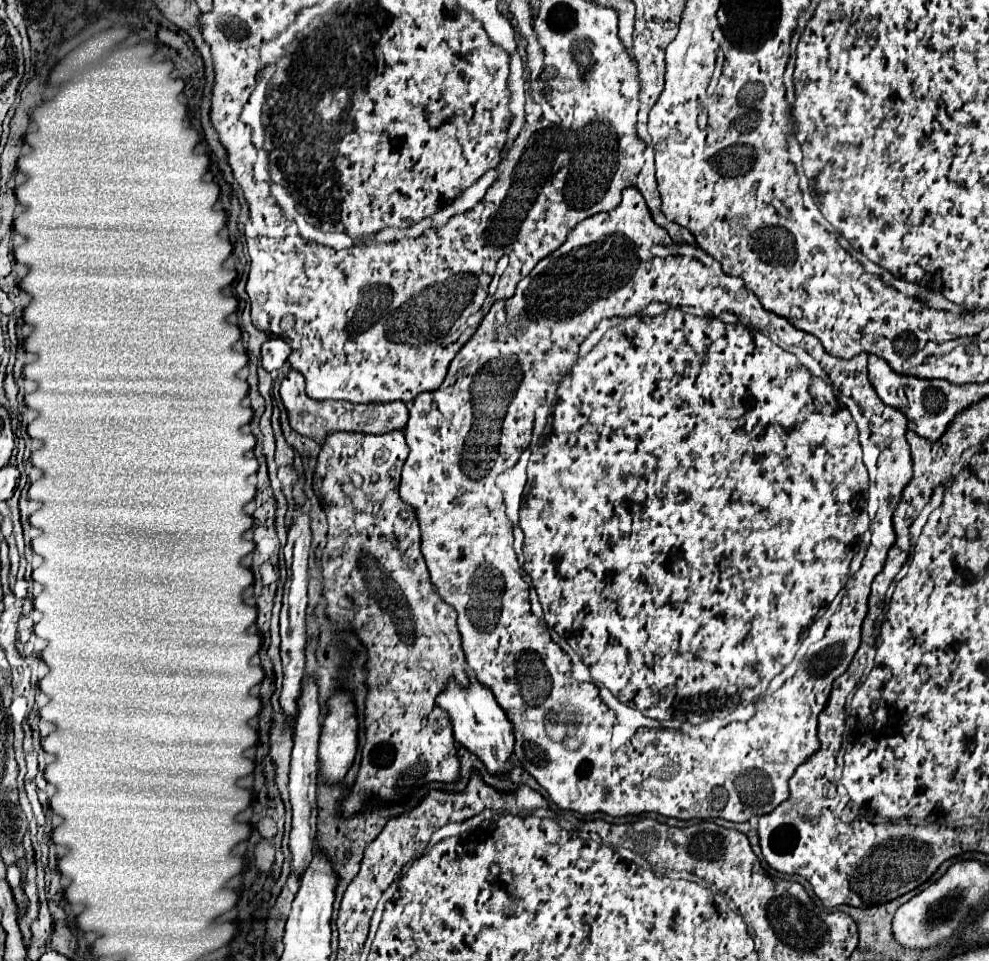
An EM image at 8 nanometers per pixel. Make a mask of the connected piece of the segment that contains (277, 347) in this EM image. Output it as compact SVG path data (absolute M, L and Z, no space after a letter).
M268 338L264 344L262 344L262 368L266 372L274 372L278 370L286 358L290 354L290 346L282 340L282 338Z

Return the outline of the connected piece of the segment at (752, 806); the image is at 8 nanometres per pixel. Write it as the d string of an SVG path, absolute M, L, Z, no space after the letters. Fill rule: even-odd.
M632 186L632 188L628 188L628 190L624 190L624 192L622 192L622 202L620 202L620 206L616 206L616 210L610 210L610 212L608 212L608 214L594 214L594 216L592 216L592 218L586 218L586 220L584 220L584 222L580 222L580 226L576 226L576 228L572 228L572 234L568 234L568 238L566 238L566 242L564 242L564 246L560 246L560 250L556 250L556 252L552 252L552 254L550 254L550 256L548 256L548 258L544 258L544 260L540 260L540 264L536 264L536 270L532 270L532 274L528 274L528 276L526 276L526 278L522 278L522 280L520 280L520 282L518 282L518 286L516 286L516 294L514 294L514 296L512 296L512 298L508 298L508 300L504 300L504 304L502 304L502 306L504 306L504 310L506 310L506 318L508 318L508 322L504 322L504 326L496 326L496 314L494 314L494 310L490 310L490 312L488 312L488 314L486 314L486 316L484 316L484 320L482 320L482 324L480 324L480 326L478 326L478 330L476 330L476 332L474 332L474 334L472 334L472 338L470 338L470 340L468 340L468 342L466 342L466 344L464 344L464 346L462 346L462 350L460 350L460 352L458 352L458 354L456 354L456 358L454 358L454 364L450 364L450 370L448 370L448 374L446 374L446 380L444 380L444 382L442 382L442 386L440 386L440 388L438 388L438 390L436 390L436 392L422 392L422 394L418 394L418 396L416 396L416 398L414 398L414 402L412 402L412 406L410 406L410 420L408 420L408 424L406 424L406 442L408 442L408 446L410 446L410 456L408 456L408 460L406 460L406 464L404 464L404 470L402 470L402 482L400 482L400 496L402 496L402 500L404 500L404 502L408 502L408 504L412 504L412 506L414 506L414 508L416 508L416 516L418 516L418 522L420 522L420 532L422 532L422 554L424 554L424 560L426 560L426 566L428 566L428 572L430 572L430 580L432 580L432 584L434 584L434 586L436 586L436 590L438 590L438 594L440 594L440 598L442 598L442 600L444 600L444 602L446 602L446 604L450 604L450 606L452 606L452 608L454 608L454 610L456 610L456 612L458 612L458 630L460 630L460 634L462 634L462 646L464 646L464 654L466 654L466 662L468 662L468 668L470 668L470 670L472 670L472 672L474 672L474 674L476 674L476 680L478 680L478 682L480 682L480 684L484 684L484 686L490 686L490 690L492 690L492 694L494 694L494 696L496 696L496 702L498 702L498 706L500 706L500 708L502 708L502 710L506 710L506 716L508 716L508 720L510 720L510 722L512 722L512 726L514 726L514 736L516 736L516 748L514 748L514 754L516 754L516 758L518 758L518 760L520 760L520 764L522 764L522 768L524 768L524 770L526 770L526 772L528 772L528 774L530 774L530 776L534 776L534 778L536 778L536 782L538 782L538 784L540 784L540 786L542 786L542 788L544 788L544 790L546 790L546 792L548 792L548 794L550 794L550 798L552 798L552 800L554 800L554 802L556 802L556 806L558 806L558 808L562 808L562 810L572 810L572 812L578 812L578 814L582 814L582 816L588 816L588 814L596 814L596 812L604 812L604 814L608 814L608 816L612 816L612 818L622 818L622 816L628 816L628 814L634 814L634 816L636 816L636 814L644 814L644 812L656 812L656 814L662 814L662 816L666 816L666 818L678 818L678 820L692 820L692 819L693 819L693 818L698 818L698 819L700 819L700 820L708 820L708 819L712 819L712 818L724 818L724 820L730 820L730 822L748 822L748 820L750 820L750 818L752 818L752 816L764 816L764 814L770 814L770 812L772 812L772 810L774 810L774 808L776 808L776 806L778 806L778 804L780 804L780 802L784 802L784 800L788 800L788 798L790 798L790 792L788 792L788 778L792 778L792 774L794 774L794 772L796 772L796 768L798 768L798 766L800 766L800 764L804 764L804 762L806 762L806 760L808 760L808 758L810 758L810 756L812 756L812 754L814 754L814 752L816 752L816 750L818 750L818 748L820 748L820 740L818 740L818 714L820 714L820 712L822 712L822 710L824 710L824 706L826 706L826 704L828 704L828 694L830 694L830 690L832 690L832 685L833 685L833 682L834 682L834 680L836 680L836 678L838 678L838 676L840 676L840 674L844 674L844 672L846 672L846 670L848 670L848 666L850 666L850 662L852 662L852 658L854 658L854 654L856 654L856 650L858 650L858 646L860 646L860 638L862 638L862 622L864 622L864 618L866 618L866 612L868 612L868 594L870 594L870 584L872 584L872 580L874 580L874 578L876 578L876 576L878 576L878 574L880 574L880 572L882 572L882 566L884 566L884 562L886 562L886 554L888 554L888 550L890 550L890 548L892 548L892 544L894 544L894 542L896 542L896 532L894 532L894 526L892 526L892 514L894 514L894 508L896 508L896 506L898 506L898 502L900 502L900 494L902 494L902 490L904 490L904 486L906 486L906 484L908 484L908 482L910 482L910 478L912 478L912 460L910 460L910 448L908 448L908 442L906 442L906 432L908 432L908 426L906 426L906 416L904 416L904 414L902 414L902 412L900 412L900 410L896 410L896 408L890 408L890 406L886 406L886 404L882 404L882 402L880 402L880 398L878 398L878 396L876 396L876 394L874 394L874 388L872 388L872 384L870 384L870 382L868 382L868 370L866 370L866 364L868 364L868 354L864 354L864 352L862 352L862 354L858 354L858 356L854 356L854 358L850 358L850 360L840 360L840 358L836 358L836 356L830 356L830 354L828 354L828 353L827 353L827 352L826 352L826 351L825 351L825 350L824 350L824 348L823 348L823 346L822 346L822 344L821 344L821 342L820 342L820 341L819 341L819 340L818 340L818 338L816 338L816 337L815 337L815 336L812 336L812 335L810 335L810 334L809 334L809 342L808 342L808 343L805 343L805 342L804 342L804 341L803 341L803 337L802 337L802 339L801 339L801 341L799 341L799 342L797 342L797 343L795 343L795 344L794 344L794 345L792 345L792 346L791 346L791 347L790 347L790 348L789 348L789 351L790 351L790 352L792 352L792 354L790 354L790 352L786 352L786 350L784 350L784 348L780 348L780 346L778 346L778 344L774 344L774 342L772 342L772 340L770 340L770 338L768 338L768 336L764 336L764 334L762 334L762 332L758 332L758 330L760 330L760 331L761 331L761 330L764 330L764 329L765 329L765 330L769 330L769 329L770 329L770 331L771 331L771 333L773 333L773 330L774 330L774 332L776 332L776 333L777 333L777 336L778 336L778 338L779 338L779 339L780 339L780 340L781 340L781 341L782 341L782 344L783 344L783 345L786 345L786 346L788 346L788 329L789 329L789 328L791 328L791 330L793 330L793 331L794 331L794 330L796 330L796 328L795 328L795 327L794 327L794 326L793 326L793 325L791 325L791 324L790 324L790 322L789 322L789 321L788 321L788 320L787 320L787 319L786 319L786 318L784 318L784 317L780 317L780 316L775 316L775 314L774 314L774 313L772 313L772 312L771 312L771 313L769 313L769 312L768 312L768 311L767 311L767 310L765 310L765 309L764 309L764 308L762 308L762 304L760 304L760 302L758 302L758 298L756 298L756 294L754 294L754 292L752 292L752 290L748 290L748 288L746 288L746 286L744 286L744 282L742 282L742 280L740 280L740 278L734 278L734 276L726 276L726 274L724 274L724 272L722 272L722 268L720 268L720 264L718 264L718 262L716 262L716 260L714 260L714 258L712 258L712 256L708 256L708 254L706 254L706 252L704 252L704 250L700 250L700 248L698 248L698 246L696 246L696 244L674 244L674 242L670 242L670 244L666 244L666 242L668 242L668 240L670 240L670 238L668 238L668 232L666 232L666 230L664 230L664 228L660 228L660 226L656 226L656 224L654 224L654 222L652 222L652 216L650 216L650 214L648 214L648 206L646 206L646 202L644 202L644 198L642 198L642 194L640 194L640 192L638 192L638 190L636 190L636 188L634 188L634 186ZM612 318L618 318L618 319L617 319L617 323L615 323L615 324L618 324L618 325L614 325L614 328L610 328L610 330L608 330L608 328L609 328L609 324L608 324L608 319L612 319ZM794 354L796 354L796 356L798 356L798 358L800 358L800 360L802 360L802 362L804 362L804 366L806 366L806 368L807 368L807 369L808 369L808 370L809 370L809 371L810 371L810 372L812 372L812 374L816 374L816 376L820 376L820 378L822 378L822 379L823 379L823 372L825 372L825 373L826 373L826 374L828 374L828 378L830 378L830 380L832 380L832 382L834 382L834 384L836 384L836 386L838 386L838 398L836 398L836 394L834 394L834 390L832 390L832 388L830 388L830 386L828 386L828 384L826 384L826 382L824 382L824 380L820 380L820 378L816 378L816 376L812 376L812 374L810 374L810 372L808 372L808 370L806 370L806 368L804 368L804 366L802 366L802 364L800 364L800 360L798 360L798 358L796 358L796 356L794 356ZM546 420L548 420L548 421L547 421L547 424L549 424L549 421L552 421L552 430L550 430L550 434L546 434L546 436L543 436L543 435L544 435L544 431L543 431L543 430L545 430L545 429L546 429L546 426L547 426L547 424L546 424ZM474 428L478 428L478 432L480 432L480 434L482 434L482 432L484 432L484 436L474 436L474 432L476 432L476 430L474 430ZM874 446L878 446L878 448L880 448L880 460L878 460L878 474L876 474L876 484L878 484L878 490L880 490L880 508L878 508L878 510L877 510L877 512L876 512L876 515L875 515L875 516L869 516L869 515L868 515L868 512L866 512L866 490L867 490L867 497L870 497L870 494L868 494L868 490L870 490L870 474L868 474L868 472L866 472L866 464L865 464L865 466L864 466L864 458L866 458L866 454L870 454L870 452L868 452L868 450L870 450L870 448L874 448ZM512 524L514 524L514 526L520 526L520 528L522 528L522 532L524 532L524 546L522 546L522 562L520 562L520 560L516 560L516 554L517 554L517 557L518 557L518 552L514 552L514 550L512 550L512 542L514 542L514 536L512 536ZM518 561L519 561L519 563L523 563L523 562L524 562L524 572L526 572L526 574L530 574L530 578L532 578L532 588L531 588L531 590L530 590L530 586L528 586L528 584L526 584L526 582L524 582L524 578L522 578L522 568L520 568L520 566L518 566ZM532 611L533 611L533 613L534 613L534 614L535 614L535 615L536 615L536 616L537 616L537 617L539 617L539 618L543 618L543 616L544 616L544 622L546 622L546 626L548 626L548 628L554 628L554 630L556 630L556 632L558 632L558 634L560 634L560 636L558 636L558 634L556 634L556 632L554 632L554 630L549 630L549 634L548 634L548 628L546 628L546 626L544 626L544 622L542 622L542 620L538 620L538 618L536 618L536 616L534 616L534 614L532 614ZM794 656L796 656L796 660L797 660L797 661L799 661L799 662L800 662L800 661L801 661L801 660L803 660L803 659L804 659L804 662L802 662L802 666L800 666L800 668L798 668L798 667L799 667L799 666L788 666L788 664L790 664L790 662L792 662L792 660L794 660ZM754 686L764 686L764 690L765 690L765 693L764 693L764 696L761 696L761 695L760 695L760 690L758 690L758 688L754 688Z

